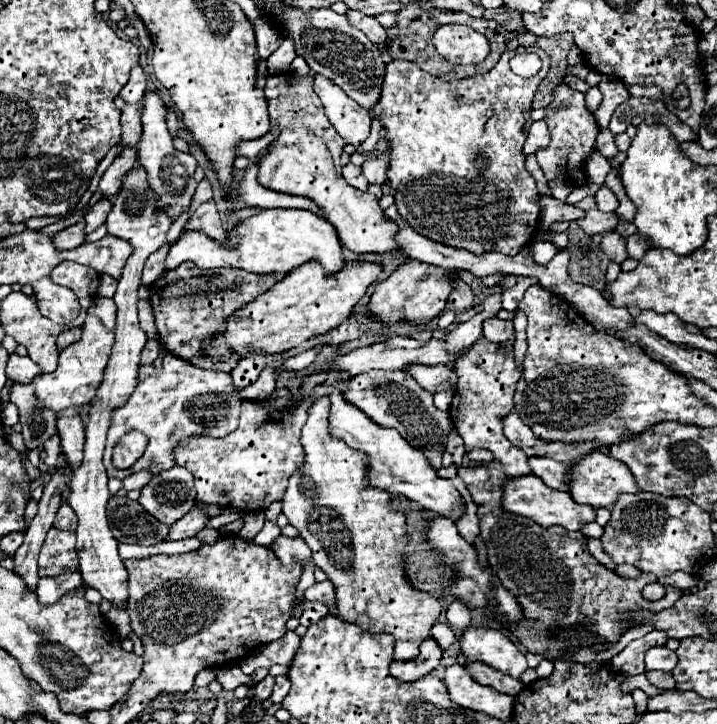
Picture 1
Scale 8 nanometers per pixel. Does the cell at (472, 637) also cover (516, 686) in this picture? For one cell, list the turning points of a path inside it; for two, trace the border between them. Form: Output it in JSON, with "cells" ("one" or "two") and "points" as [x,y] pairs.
{"cells":"two","points":[[468,662],[483,663],[484,665],[491,666],[491,668],[500,670],[501,672],[504,672],[505,674],[512,676],[513,678],[520,679]]}

